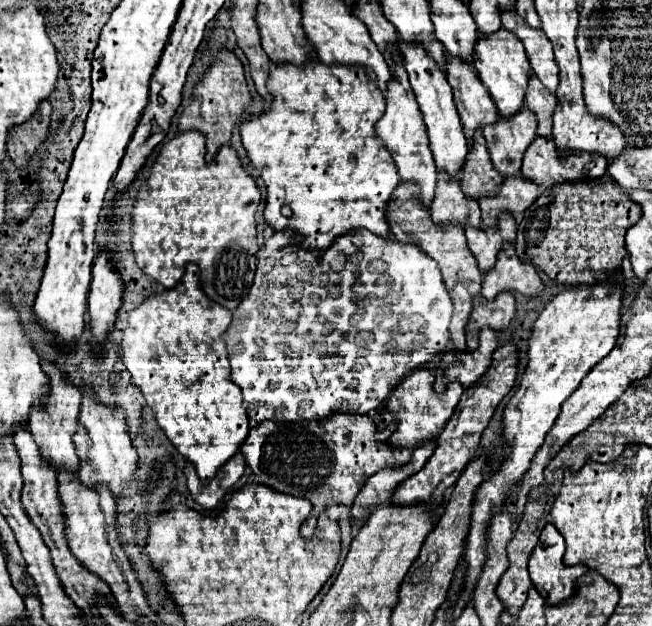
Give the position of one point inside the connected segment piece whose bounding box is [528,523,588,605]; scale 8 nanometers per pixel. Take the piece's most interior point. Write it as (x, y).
(556, 582)

